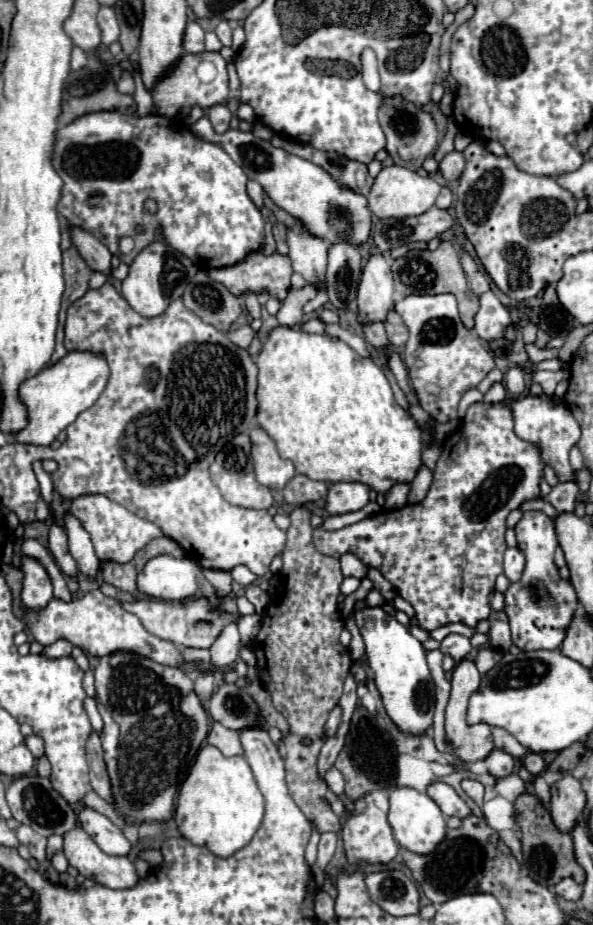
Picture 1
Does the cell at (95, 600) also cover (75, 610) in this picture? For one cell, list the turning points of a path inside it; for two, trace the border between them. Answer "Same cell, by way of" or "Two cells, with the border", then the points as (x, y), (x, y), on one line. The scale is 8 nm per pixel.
Same cell, by way of (85, 602)

